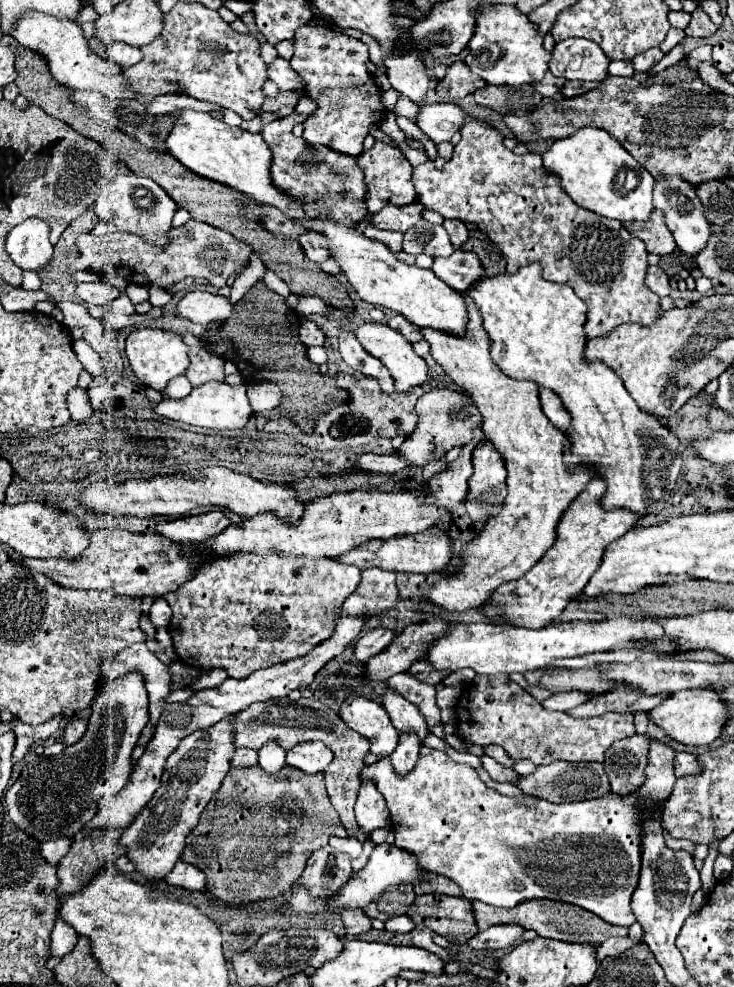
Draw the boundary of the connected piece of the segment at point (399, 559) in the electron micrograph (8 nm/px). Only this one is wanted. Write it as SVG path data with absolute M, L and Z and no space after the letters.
M431 528L427 532L419 532L415 536L397 536L389 540L371 540L359 548L353 548L337 558L343 564L353 564L361 570L381 568L391 572L415 572L415 574L431 574L447 568L451 560L451 538L449 532L439 532L439 528Z

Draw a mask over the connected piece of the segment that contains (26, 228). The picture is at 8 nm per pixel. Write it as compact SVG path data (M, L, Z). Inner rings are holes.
M35 218L17 224L7 234L5 250L21 270L31 272L47 270L49 262L53 260L53 246L49 242L49 224Z

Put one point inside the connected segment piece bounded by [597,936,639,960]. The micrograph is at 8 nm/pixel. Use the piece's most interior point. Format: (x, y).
(616, 946)

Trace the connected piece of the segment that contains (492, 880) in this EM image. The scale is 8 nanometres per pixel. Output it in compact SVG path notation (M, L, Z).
M433 750L431 754L427 756L421 756L417 766L413 768L413 772L409 772L407 776L395 776L395 770L391 768L391 762L389 760L379 760L371 766L365 766L363 772L361 772L361 778L367 780L367 776L371 776L371 780L375 780L379 792L385 796L387 800L387 806L389 806L389 812L391 812L391 828L395 832L395 846L401 848L401 850L407 850L411 852L419 864L423 868L427 868L429 872L433 874L441 874L449 880L453 880L459 888L461 888L461 896L467 898L467 900L481 900L485 904L491 904L491 906L497 906L497 908L515 908L517 904L521 902L527 902L527 900L559 900L559 902L571 902L575 906L581 906L593 914L597 914L599 918L603 918L605 922L609 924L617 924L617 926L631 926L635 922L635 914L631 910L631 894L635 892L637 888L637 882L639 882L639 870L637 866L641 868L641 822L643 822L643 810L641 810L641 804L639 800L629 794L629 796L619 796L619 794L605 794L601 798L595 798L595 800L583 800L583 802L569 802L569 804L551 804L547 800L539 800L535 796L525 796L523 800L517 800L517 798L511 798L511 796L503 796L491 788L487 788L477 772L467 766L467 764L457 764L453 762L443 750Z

